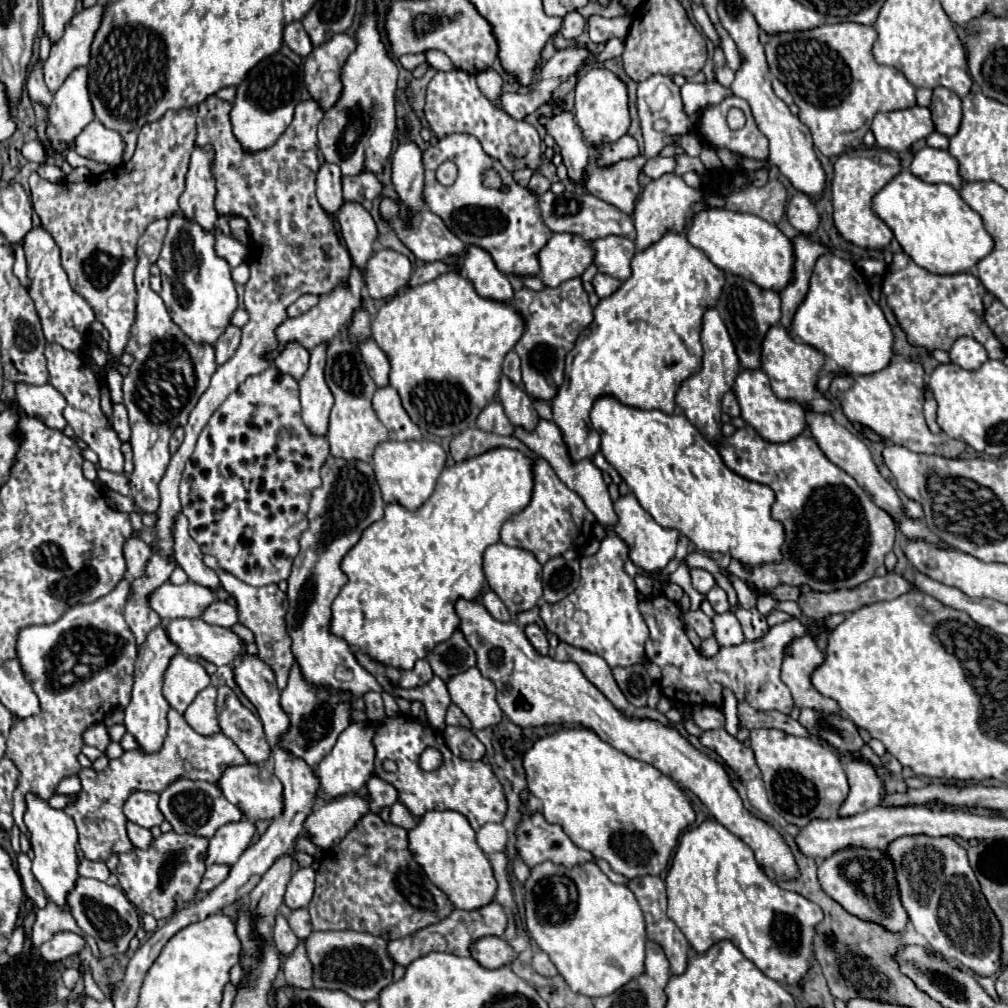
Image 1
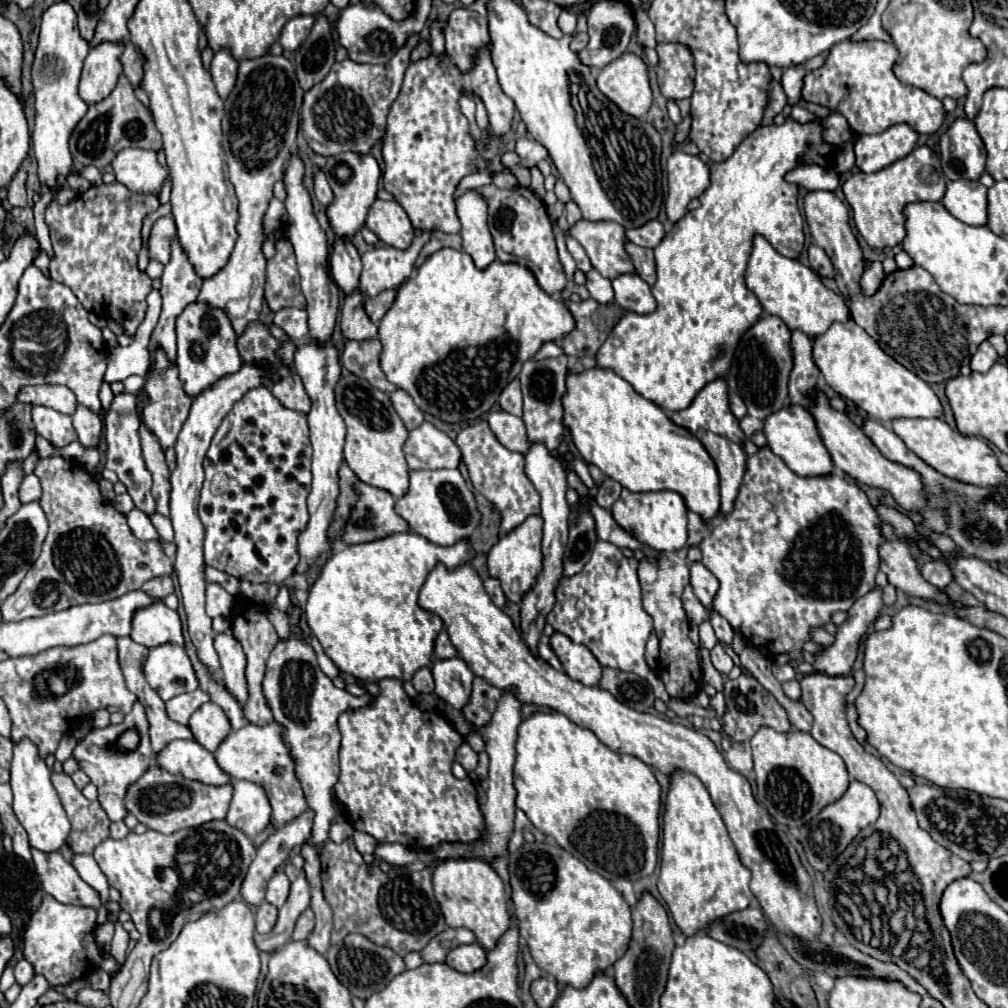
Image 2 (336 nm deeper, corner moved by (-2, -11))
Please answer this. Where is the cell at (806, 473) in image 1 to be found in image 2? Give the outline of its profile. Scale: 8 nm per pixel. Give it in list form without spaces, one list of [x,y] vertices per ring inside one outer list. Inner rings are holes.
[[[769,447],[759,449],[747,457],[747,471],[733,511],[699,545],[703,553],[701,563],[721,583],[719,595],[715,595],[717,613],[763,655],[791,653],[791,665],[795,667],[811,627],[829,623],[835,611],[847,611],[861,595],[875,589],[875,575],[881,561],[879,547],[887,541],[879,523],[879,515],[857,483],[849,483],[843,475],[835,473],[801,477],[783,459],[773,455]]]

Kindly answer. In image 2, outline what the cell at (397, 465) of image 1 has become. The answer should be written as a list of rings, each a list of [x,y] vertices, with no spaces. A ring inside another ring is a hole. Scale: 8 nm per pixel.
[[[433,469],[433,471],[411,471],[409,473],[409,489],[407,493],[397,499],[395,503],[395,511],[409,523],[409,529],[425,539],[429,539],[431,543],[437,545],[451,545],[461,537],[471,537],[479,525],[479,515],[477,515],[477,507],[475,507],[475,499],[473,493],[467,489],[467,483],[463,479],[463,475],[459,473],[459,469]]]

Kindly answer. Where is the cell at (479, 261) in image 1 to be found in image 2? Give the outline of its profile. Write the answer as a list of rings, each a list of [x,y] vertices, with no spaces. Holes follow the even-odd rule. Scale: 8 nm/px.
[[[467,191],[455,201],[455,205],[461,221],[463,251],[471,255],[477,269],[487,269],[497,259],[487,227],[487,203],[477,191]]]

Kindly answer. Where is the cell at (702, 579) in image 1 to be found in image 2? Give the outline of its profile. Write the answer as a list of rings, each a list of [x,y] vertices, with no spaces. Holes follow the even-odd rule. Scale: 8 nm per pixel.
[[[687,585],[685,591],[683,591],[683,607],[685,607],[685,611],[687,611],[687,617],[689,617],[691,625],[695,625],[695,627],[701,625],[703,621],[709,621],[709,619],[711,619],[709,611],[707,611],[707,609],[699,603],[699,599],[695,597],[691,585]]]

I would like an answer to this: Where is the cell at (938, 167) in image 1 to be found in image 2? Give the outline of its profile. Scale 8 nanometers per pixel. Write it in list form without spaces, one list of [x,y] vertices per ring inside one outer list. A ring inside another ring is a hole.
[[[957,179],[947,183],[947,191],[941,199],[945,209],[963,223],[985,225],[987,223],[987,187],[979,181]]]

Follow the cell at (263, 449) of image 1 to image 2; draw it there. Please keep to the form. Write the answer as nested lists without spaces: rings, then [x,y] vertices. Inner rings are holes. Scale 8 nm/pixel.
[[[257,387],[251,389],[239,403],[235,403],[235,407],[231,409],[231,413],[221,421],[211,447],[207,451],[207,457],[203,461],[203,469],[205,469],[205,483],[201,489],[201,501],[199,501],[199,519],[205,525],[205,541],[203,541],[203,551],[205,551],[205,563],[225,571],[237,579],[247,579],[251,583],[275,583],[281,585],[283,581],[287,581],[295,567],[299,565],[299,551],[297,551],[297,537],[305,531],[307,523],[309,523],[309,511],[307,511],[307,497],[311,491],[311,441],[309,441],[309,427],[307,427],[307,413],[301,411],[293,411],[287,409],[279,403],[279,399],[273,397],[273,393],[269,391],[269,387]]]

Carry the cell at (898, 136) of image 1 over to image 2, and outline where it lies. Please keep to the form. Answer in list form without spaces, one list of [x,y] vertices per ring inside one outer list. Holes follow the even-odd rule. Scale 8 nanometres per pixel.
[[[905,123],[891,125],[877,135],[861,135],[855,143],[857,167],[865,173],[875,173],[893,161],[909,155],[917,145],[919,133]]]

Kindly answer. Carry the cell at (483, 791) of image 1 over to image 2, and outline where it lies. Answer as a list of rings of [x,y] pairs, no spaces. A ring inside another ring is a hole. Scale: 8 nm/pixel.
[[[383,679],[379,683],[381,695],[371,705],[357,711],[347,711],[339,717],[339,731],[343,735],[339,761],[341,773],[337,783],[337,797],[345,805],[347,819],[359,831],[373,835],[379,843],[401,843],[407,847],[435,847],[443,841],[473,843],[483,833],[483,815],[477,803],[477,789],[473,781],[457,779],[451,771],[455,749],[463,737],[437,713],[421,711],[413,699],[407,697],[399,679]]]

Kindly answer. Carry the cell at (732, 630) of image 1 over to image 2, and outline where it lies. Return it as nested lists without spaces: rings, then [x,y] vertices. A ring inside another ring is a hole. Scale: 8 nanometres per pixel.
[[[715,645],[713,649],[711,649],[711,661],[713,661],[713,665],[715,665],[715,669],[719,671],[719,673],[723,673],[723,675],[729,675],[729,671],[733,669],[733,659],[725,653],[725,649],[723,649],[723,645]]]

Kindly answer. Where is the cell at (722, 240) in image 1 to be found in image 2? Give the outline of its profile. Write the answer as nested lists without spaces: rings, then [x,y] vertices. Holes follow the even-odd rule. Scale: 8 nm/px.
[[[763,235],[753,237],[753,251],[745,271],[745,283],[747,289],[753,291],[759,299],[765,313],[781,317],[789,329],[807,331],[807,335],[811,337],[825,333],[831,323],[849,317],[849,309],[843,297],[827,289],[815,271],[799,263],[797,259],[783,257],[779,251],[775,251]]]

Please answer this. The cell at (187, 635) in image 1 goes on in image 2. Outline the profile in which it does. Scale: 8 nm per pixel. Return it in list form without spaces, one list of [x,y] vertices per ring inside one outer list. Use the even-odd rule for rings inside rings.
[[[153,603],[151,607],[145,607],[143,611],[135,613],[131,639],[149,649],[165,643],[175,643],[185,647],[179,613],[165,607],[163,603]]]

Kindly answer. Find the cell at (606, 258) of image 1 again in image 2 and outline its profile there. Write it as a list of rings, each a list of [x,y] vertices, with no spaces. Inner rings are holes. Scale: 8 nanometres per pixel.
[[[623,273],[613,279],[615,301],[633,313],[651,313],[657,303],[651,295],[651,287],[635,273]]]

